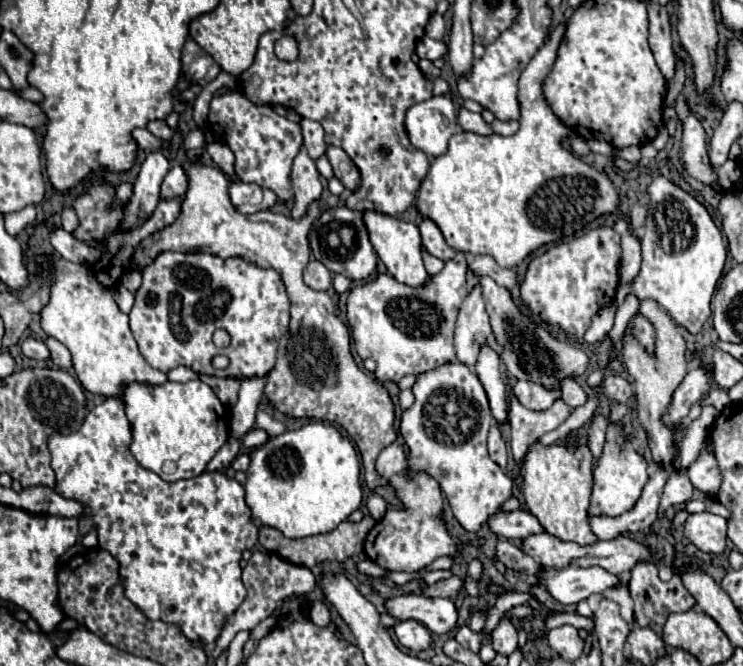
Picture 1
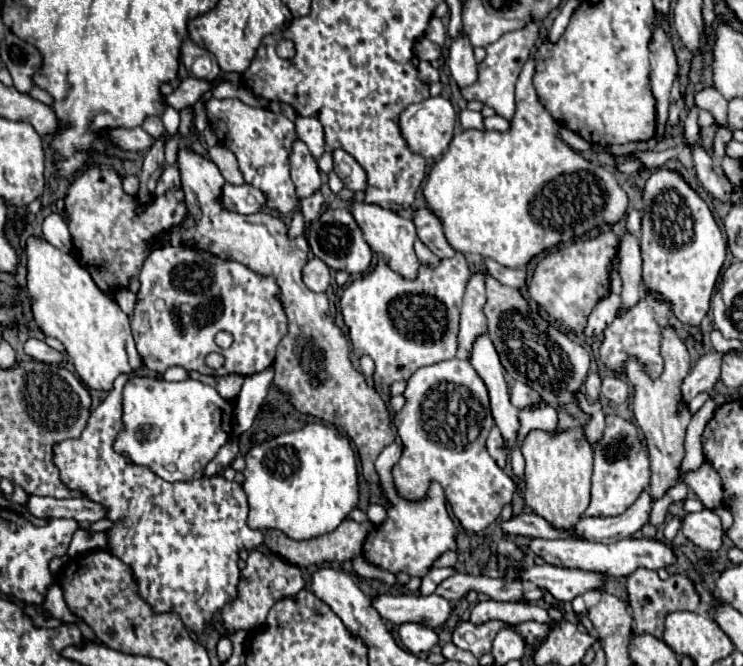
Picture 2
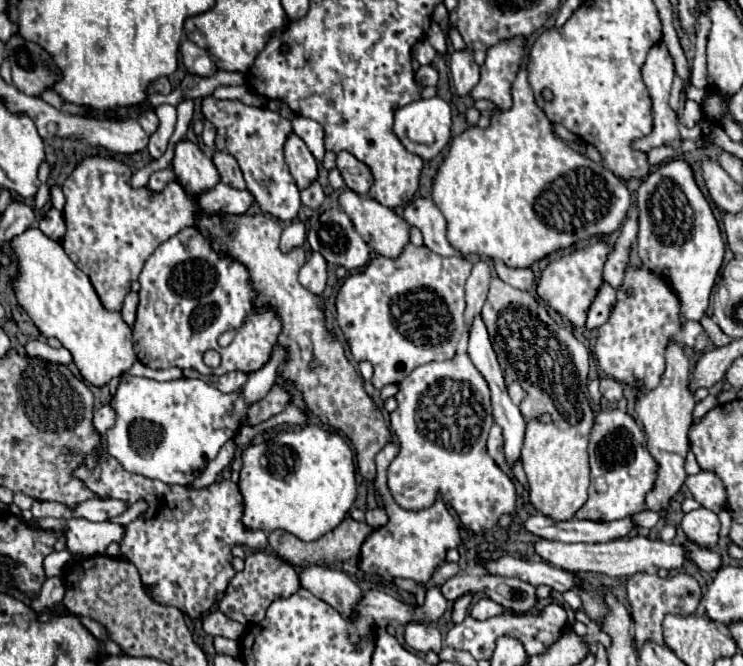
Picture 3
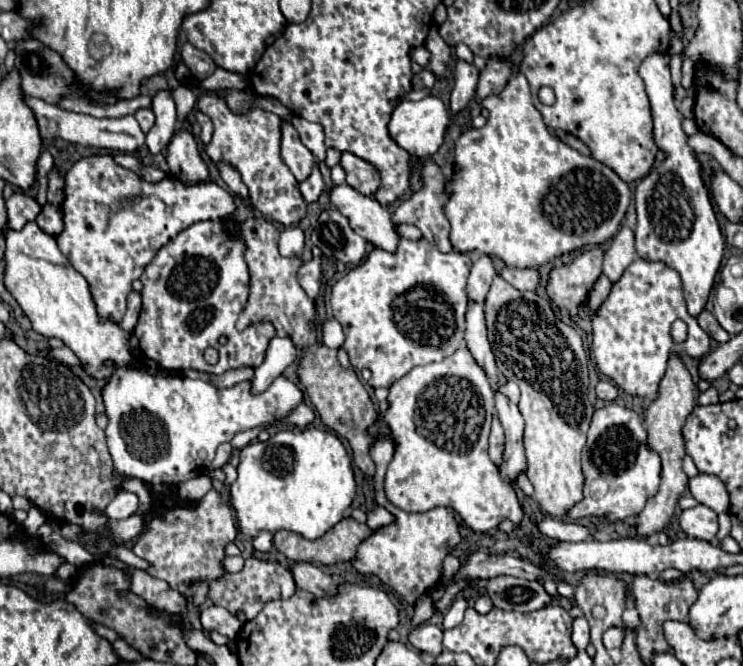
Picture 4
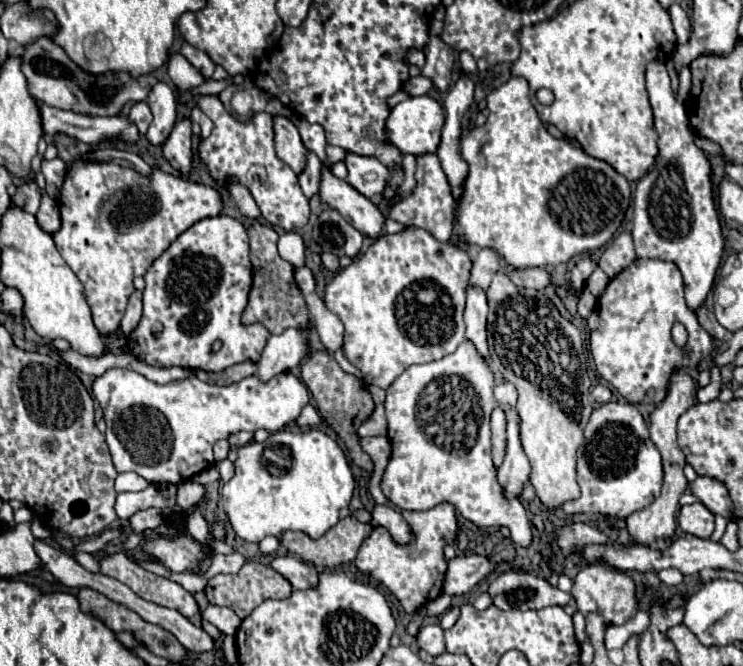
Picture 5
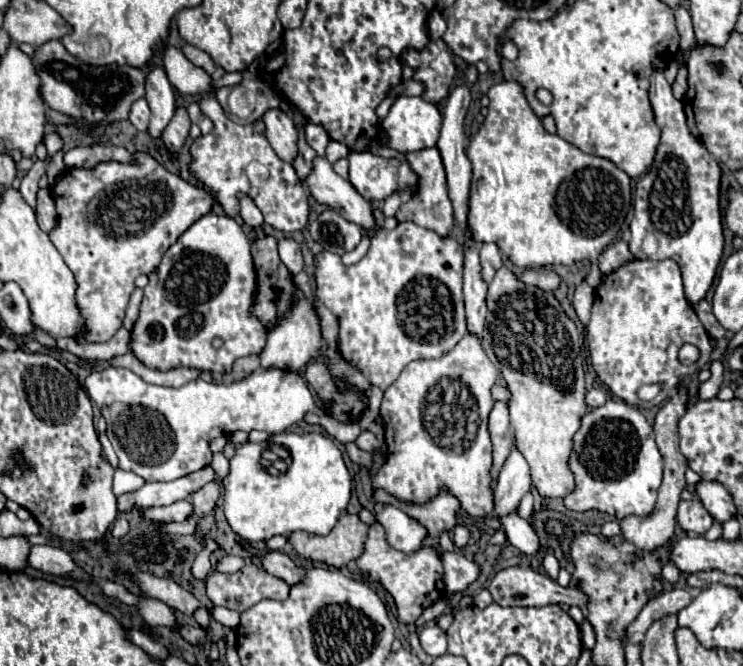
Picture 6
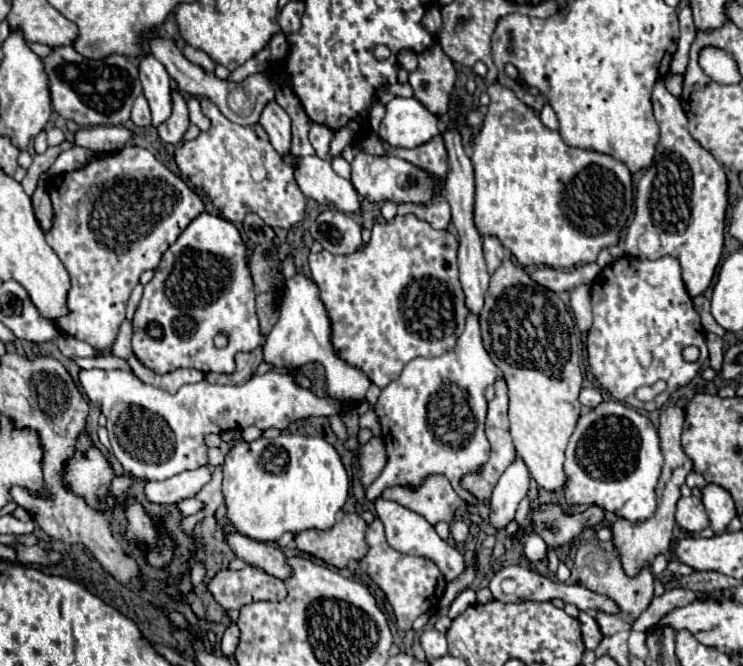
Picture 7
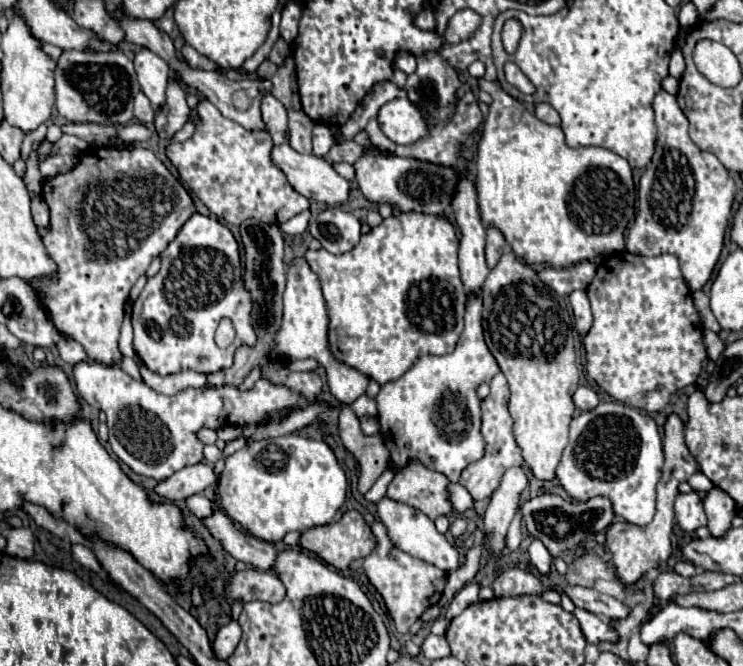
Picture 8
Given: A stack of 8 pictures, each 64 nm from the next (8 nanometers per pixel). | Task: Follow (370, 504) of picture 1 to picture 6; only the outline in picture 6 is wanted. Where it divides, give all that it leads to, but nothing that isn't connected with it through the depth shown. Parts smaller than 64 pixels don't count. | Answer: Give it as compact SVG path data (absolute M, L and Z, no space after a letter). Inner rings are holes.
M376 504L376 520L384 526L386 530L386 540L392 548L400 552L416 552L422 548L422 542L426 540L428 532L418 520L406 516L400 508L392 504Z

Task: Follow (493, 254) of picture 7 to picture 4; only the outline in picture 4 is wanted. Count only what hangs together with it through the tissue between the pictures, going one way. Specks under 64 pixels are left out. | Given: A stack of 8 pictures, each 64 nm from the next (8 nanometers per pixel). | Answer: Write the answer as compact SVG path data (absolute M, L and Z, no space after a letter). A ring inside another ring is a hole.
M482 254L472 264L472 270L470 270L470 276L468 276L468 288L466 288L468 298L482 302L486 298L486 292L488 292L494 276L496 276L496 268L494 268L492 258L488 254Z

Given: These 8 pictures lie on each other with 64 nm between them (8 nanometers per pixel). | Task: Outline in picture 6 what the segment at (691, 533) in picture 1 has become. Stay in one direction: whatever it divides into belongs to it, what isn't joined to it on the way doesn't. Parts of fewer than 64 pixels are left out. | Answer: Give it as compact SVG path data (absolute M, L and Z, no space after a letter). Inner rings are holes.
M696 496L692 500L682 500L680 502L676 520L678 520L682 530L696 532L696 534L704 534L714 524L712 516L706 512L700 498L696 498Z

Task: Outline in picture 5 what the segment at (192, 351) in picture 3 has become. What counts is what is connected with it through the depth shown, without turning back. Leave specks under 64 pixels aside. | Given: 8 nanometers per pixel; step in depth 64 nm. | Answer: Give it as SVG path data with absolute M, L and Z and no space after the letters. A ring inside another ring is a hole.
M214 216L210 220L198 220L190 226L190 230L182 232L170 248L152 264L152 268L144 276L144 312L128 336L130 352L158 368L182 366L190 370L206 370L206 372L222 372L238 362L252 360L258 362L260 354L270 338L270 332L262 324L242 324L240 316L248 304L248 292L252 284L252 268L248 258L248 238L246 228L230 218L230 216ZM214 340L222 340L222 348L218 352L212 350Z

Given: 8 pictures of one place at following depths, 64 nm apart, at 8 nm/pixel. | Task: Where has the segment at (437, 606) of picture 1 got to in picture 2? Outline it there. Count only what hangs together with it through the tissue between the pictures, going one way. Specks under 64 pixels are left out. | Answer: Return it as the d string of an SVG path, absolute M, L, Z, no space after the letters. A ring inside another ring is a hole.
M378 594L372 598L372 606L382 620L390 620L396 626L404 622L418 622L430 628L442 626L452 610L450 602L438 594L430 596Z

